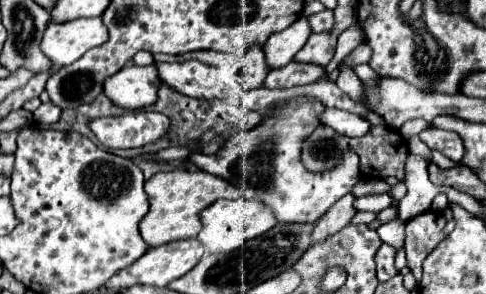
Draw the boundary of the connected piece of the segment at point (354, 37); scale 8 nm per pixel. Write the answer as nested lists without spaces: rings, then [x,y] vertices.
[[[357,22],[353,23],[351,27],[345,30],[338,37],[335,55],[325,67],[325,75],[328,75],[338,67],[338,64],[351,53],[358,45],[364,42],[364,33]]]

